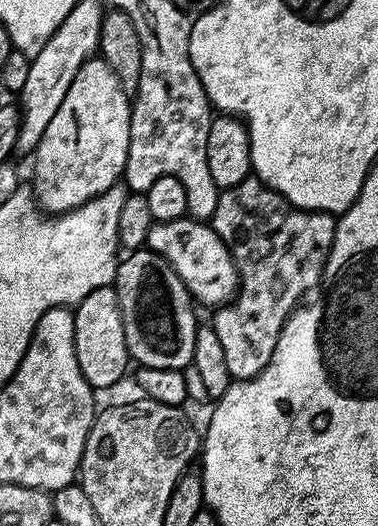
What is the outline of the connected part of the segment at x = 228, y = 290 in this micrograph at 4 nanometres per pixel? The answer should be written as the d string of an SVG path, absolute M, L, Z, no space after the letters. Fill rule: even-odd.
M189 217L163 223L153 222L148 229L146 247L172 265L180 281L184 281L191 300L199 304L202 302L209 309L217 309L233 300L238 290L238 270L230 250L224 241L220 241L209 222Z

